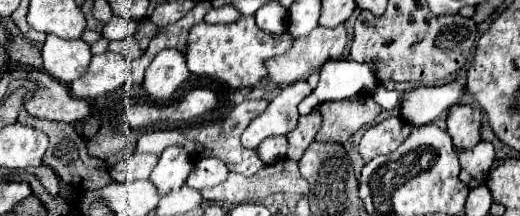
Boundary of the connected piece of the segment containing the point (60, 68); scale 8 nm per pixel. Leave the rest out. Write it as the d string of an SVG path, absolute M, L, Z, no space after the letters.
M48 36L42 46L44 70L64 84L80 78L90 64L90 46L84 40L64 40L60 36Z

